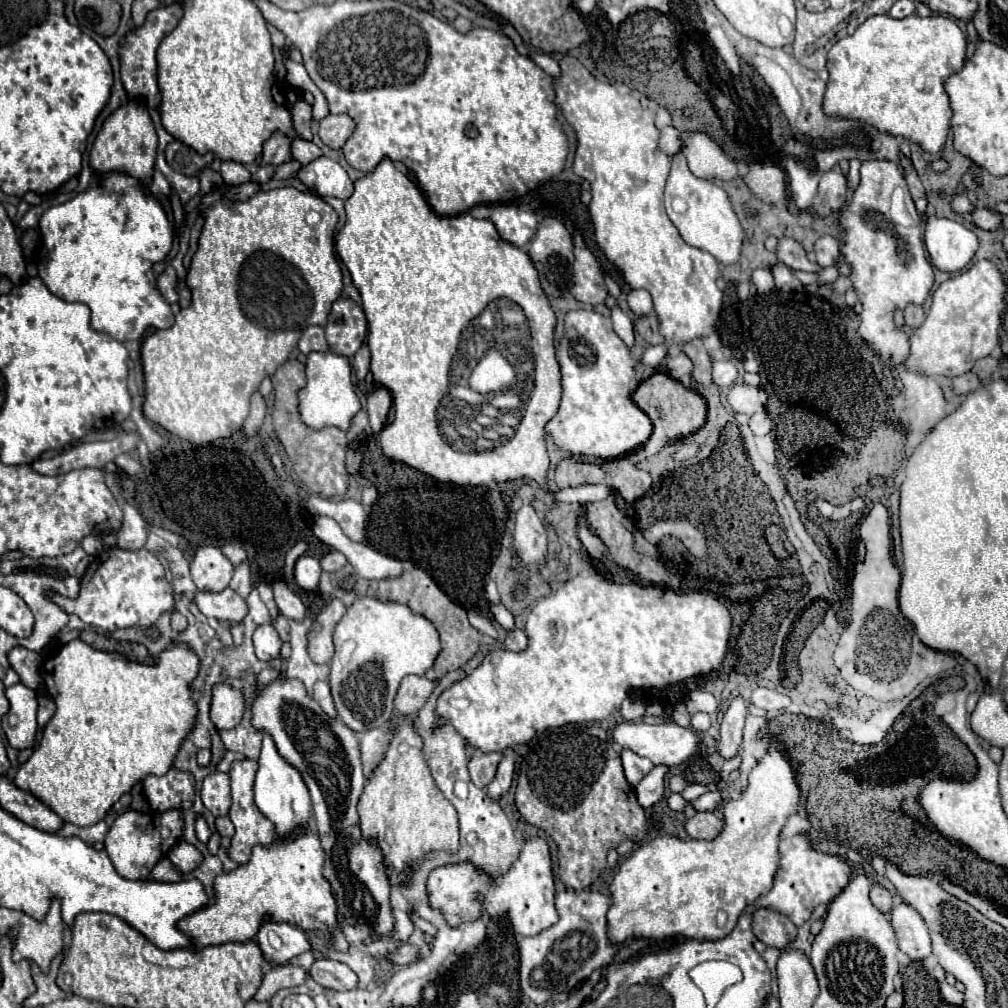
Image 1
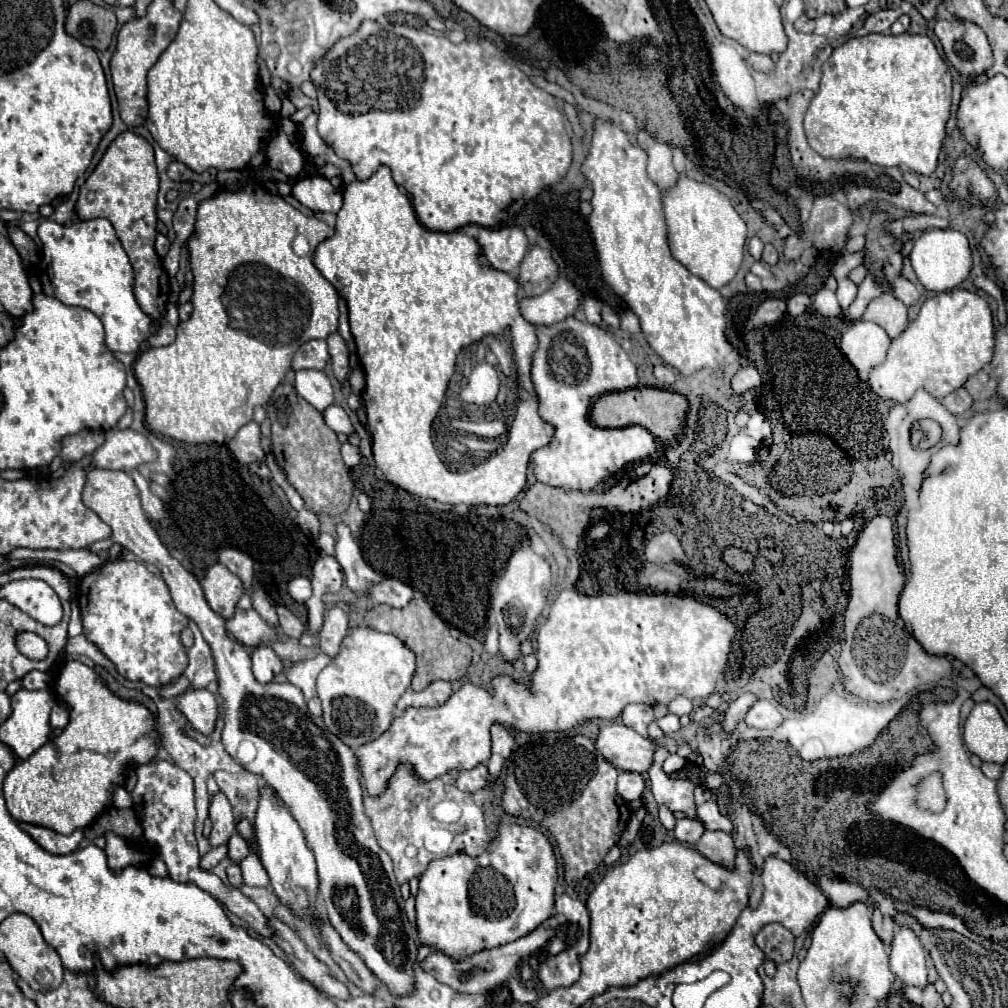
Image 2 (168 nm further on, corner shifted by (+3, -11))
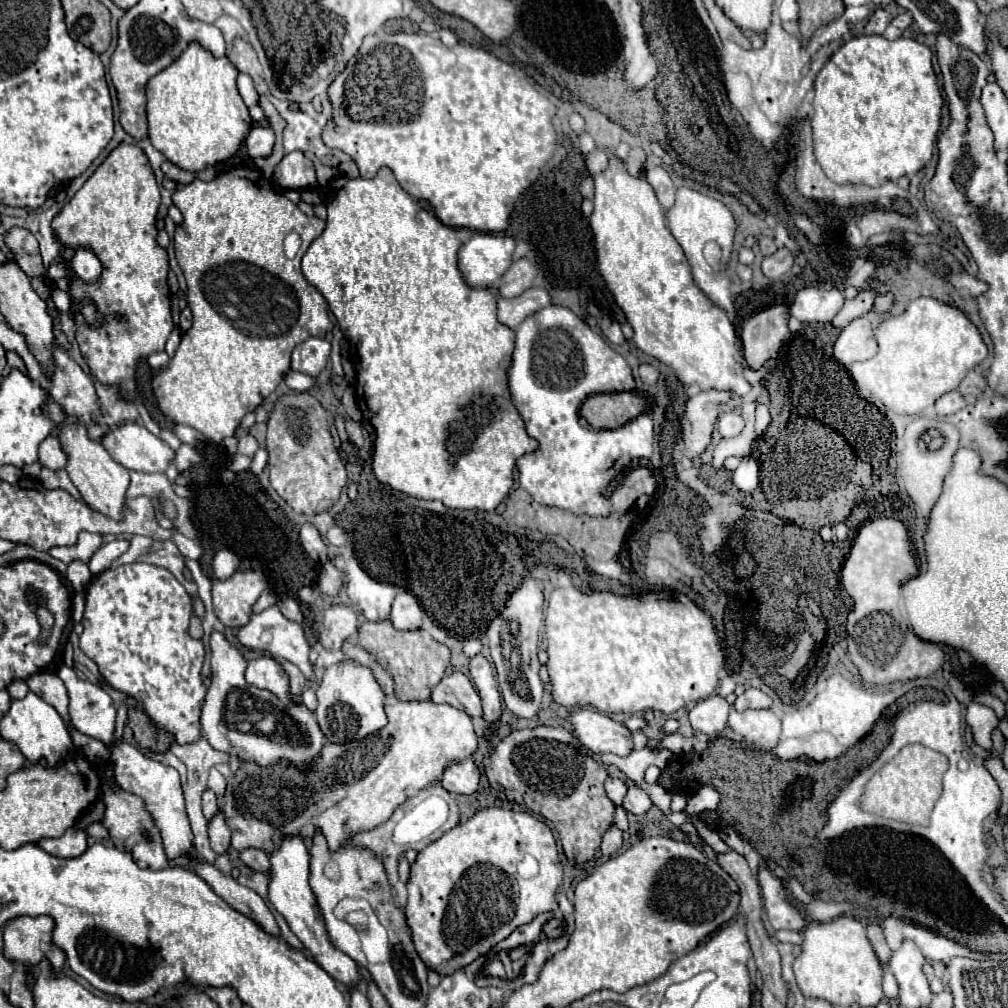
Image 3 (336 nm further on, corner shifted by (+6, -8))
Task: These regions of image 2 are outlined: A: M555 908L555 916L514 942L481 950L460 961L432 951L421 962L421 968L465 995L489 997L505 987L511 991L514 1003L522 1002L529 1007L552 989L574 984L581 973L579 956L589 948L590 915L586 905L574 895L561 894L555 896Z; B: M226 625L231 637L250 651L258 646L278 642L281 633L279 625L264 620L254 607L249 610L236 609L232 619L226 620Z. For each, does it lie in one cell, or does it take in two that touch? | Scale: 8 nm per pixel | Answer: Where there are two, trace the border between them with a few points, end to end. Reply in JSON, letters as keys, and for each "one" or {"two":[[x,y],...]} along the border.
{"A":"one","B":"one"}

